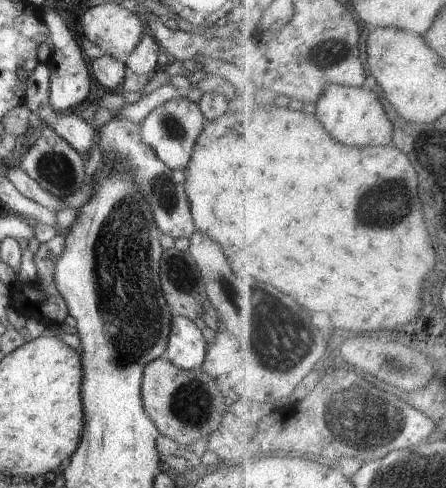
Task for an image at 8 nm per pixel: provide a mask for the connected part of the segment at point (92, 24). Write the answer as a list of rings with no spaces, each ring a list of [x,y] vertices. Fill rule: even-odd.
[[[119,2],[93,6],[82,14],[83,36],[102,49],[105,55],[126,58],[146,31],[142,16],[122,8]]]

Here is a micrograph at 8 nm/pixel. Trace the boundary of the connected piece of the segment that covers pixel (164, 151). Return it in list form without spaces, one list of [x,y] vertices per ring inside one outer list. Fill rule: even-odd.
[[[187,96],[172,98],[155,107],[143,119],[140,123],[140,136],[142,142],[156,153],[162,164],[166,165],[171,171],[184,171],[188,166],[196,139],[200,136],[206,121],[207,118],[202,114],[198,104],[191,102]]]

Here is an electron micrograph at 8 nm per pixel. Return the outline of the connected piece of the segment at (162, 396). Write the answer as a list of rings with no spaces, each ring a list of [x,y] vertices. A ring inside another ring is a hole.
[[[158,357],[146,364],[143,370],[141,399],[144,410],[157,426],[159,434],[175,440],[182,449],[188,450],[202,438],[220,431],[229,414],[224,398],[216,381],[198,369],[182,370]]]

